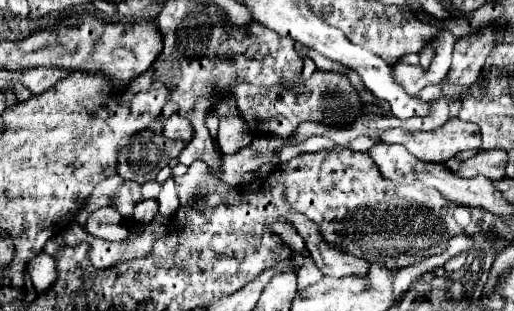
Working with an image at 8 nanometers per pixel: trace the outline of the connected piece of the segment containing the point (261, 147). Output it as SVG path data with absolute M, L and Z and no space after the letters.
M256 136L254 142L248 148L244 148L242 152L238 152L234 156L224 156L224 164L222 164L220 172L212 170L212 174L218 176L228 186L238 186L246 172L258 170L262 164L278 164L278 160L274 156L274 148L278 148L282 144L284 142L274 136Z

